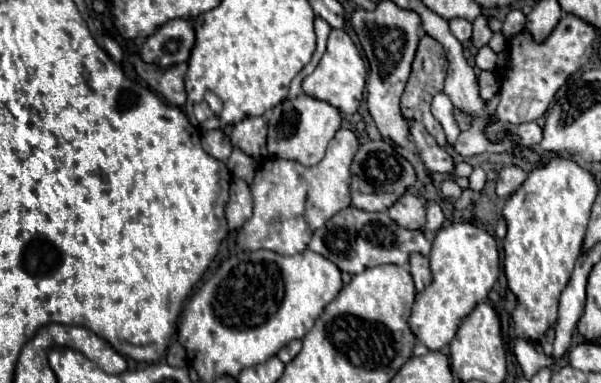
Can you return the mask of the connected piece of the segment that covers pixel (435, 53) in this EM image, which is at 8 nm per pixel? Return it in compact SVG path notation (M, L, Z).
M425 34L421 38L421 42L419 42L419 50L417 50L417 56L415 56L415 62L413 62L413 70L411 70L409 82L405 86L405 92L401 96L401 114L403 114L405 120L419 120L419 122L423 122L427 132L437 140L439 146L447 146L447 140L445 140L441 124L437 120L433 120L429 104L431 104L433 96L443 90L445 76L447 76L447 60L445 60L443 46L437 40L433 40L431 36Z

